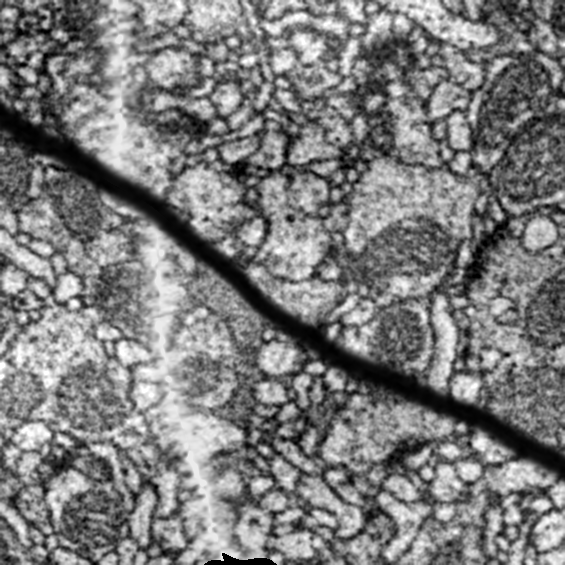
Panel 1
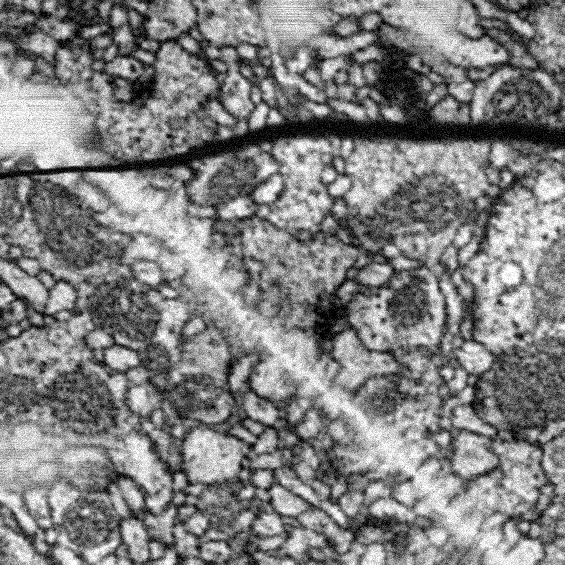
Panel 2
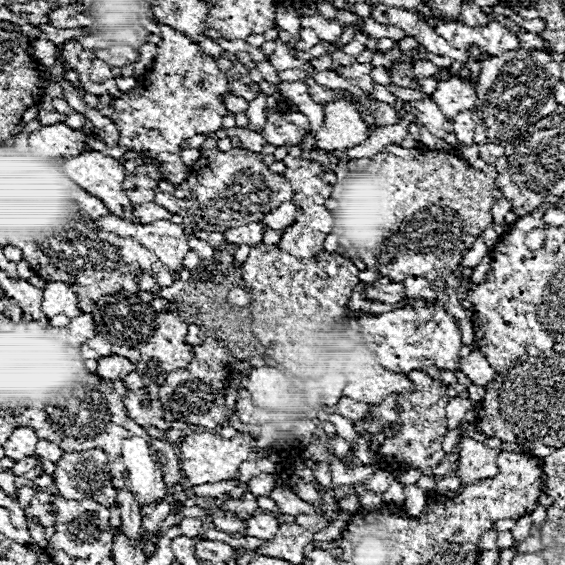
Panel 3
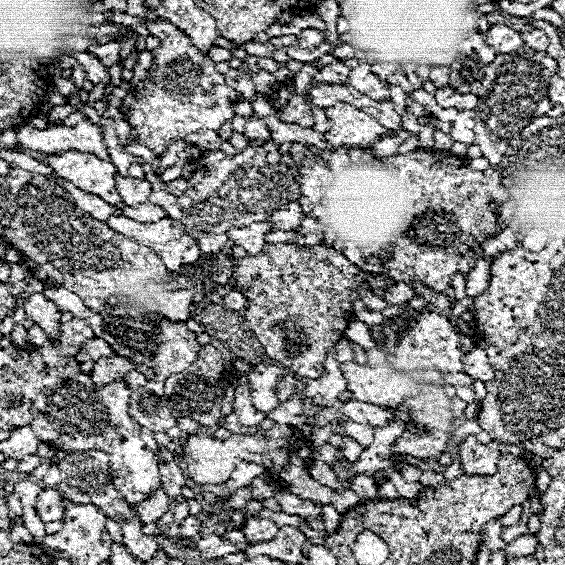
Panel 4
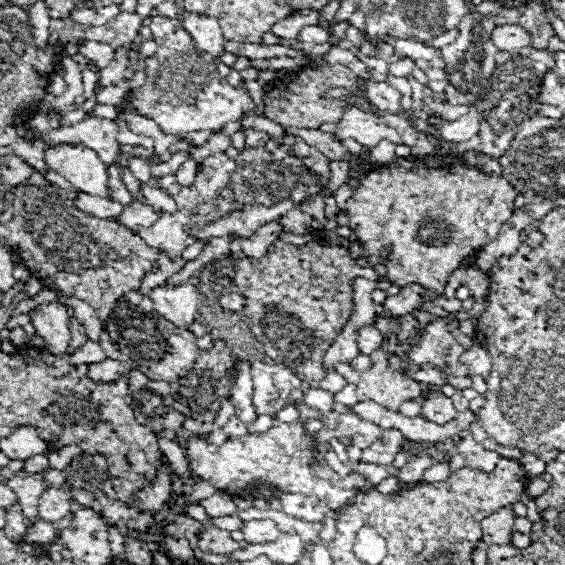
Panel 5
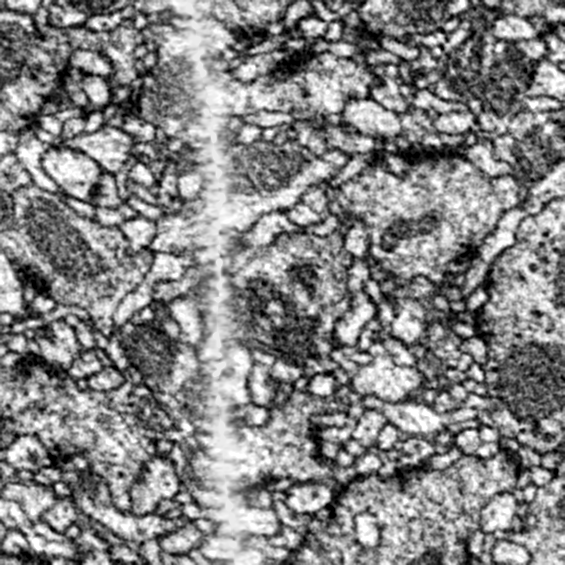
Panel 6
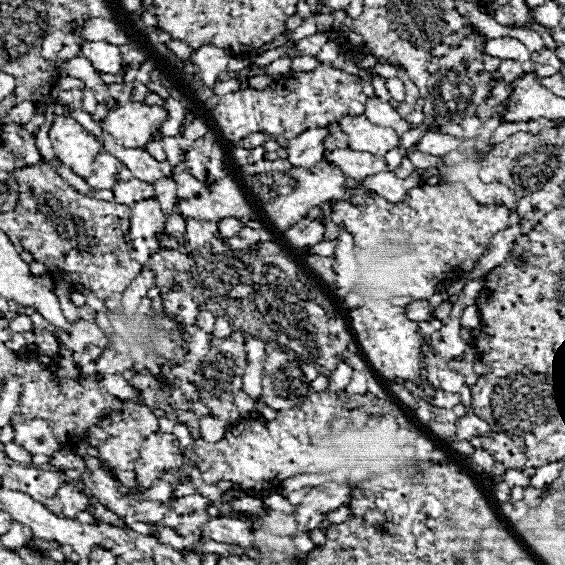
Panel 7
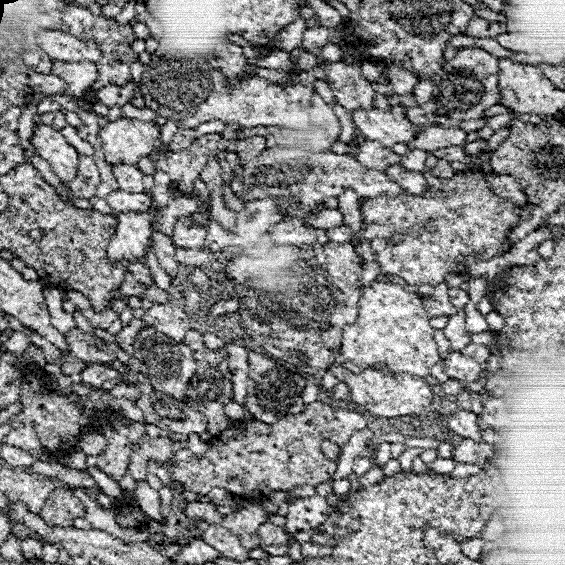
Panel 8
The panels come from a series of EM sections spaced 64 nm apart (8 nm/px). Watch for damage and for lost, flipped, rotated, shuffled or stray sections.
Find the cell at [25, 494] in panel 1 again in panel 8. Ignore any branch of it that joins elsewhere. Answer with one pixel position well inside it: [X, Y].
[64, 507]

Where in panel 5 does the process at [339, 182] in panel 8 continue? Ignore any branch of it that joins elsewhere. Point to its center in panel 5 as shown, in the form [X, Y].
[231, 197]

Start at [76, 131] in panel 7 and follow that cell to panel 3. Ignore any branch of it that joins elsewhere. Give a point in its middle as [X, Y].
[103, 177]

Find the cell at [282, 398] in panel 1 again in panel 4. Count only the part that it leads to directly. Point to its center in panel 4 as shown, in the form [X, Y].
[243, 406]

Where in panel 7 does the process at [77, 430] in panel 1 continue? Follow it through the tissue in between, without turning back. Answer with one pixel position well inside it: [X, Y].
[72, 407]

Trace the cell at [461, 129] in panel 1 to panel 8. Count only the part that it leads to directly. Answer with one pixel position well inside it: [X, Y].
[434, 138]

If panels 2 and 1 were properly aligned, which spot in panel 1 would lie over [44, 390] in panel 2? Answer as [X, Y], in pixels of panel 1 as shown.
[51, 386]

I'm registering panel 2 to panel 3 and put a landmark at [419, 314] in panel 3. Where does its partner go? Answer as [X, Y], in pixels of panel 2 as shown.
[414, 296]

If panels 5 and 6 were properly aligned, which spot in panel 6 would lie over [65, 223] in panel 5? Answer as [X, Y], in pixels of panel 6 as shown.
[66, 233]

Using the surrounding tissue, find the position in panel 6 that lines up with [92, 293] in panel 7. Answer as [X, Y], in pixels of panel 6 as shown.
[83, 312]

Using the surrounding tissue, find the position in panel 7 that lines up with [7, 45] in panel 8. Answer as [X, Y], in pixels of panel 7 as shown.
[27, 28]

